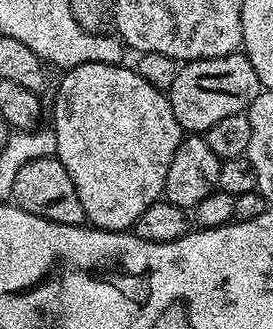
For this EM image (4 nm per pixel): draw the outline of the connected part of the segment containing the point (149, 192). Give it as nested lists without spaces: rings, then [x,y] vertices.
[[[86,62],[82,66],[74,66],[63,73],[60,85],[56,88],[56,101],[52,104],[52,120],[50,127],[56,132],[58,146],[56,147],[56,159],[66,166],[70,174],[70,182],[74,182],[74,190],[78,190],[78,199],[82,202],[84,219],[91,227],[101,228],[107,232],[126,232],[132,229],[134,222],[145,212],[155,200],[161,199],[166,186],[166,173],[170,171],[170,161],[174,159],[174,150],[178,150],[181,140],[186,133],[181,128],[178,118],[174,118],[174,110],[170,106],[167,95],[159,92],[142,74],[136,72],[135,67],[124,64],[107,64],[106,62]]]

